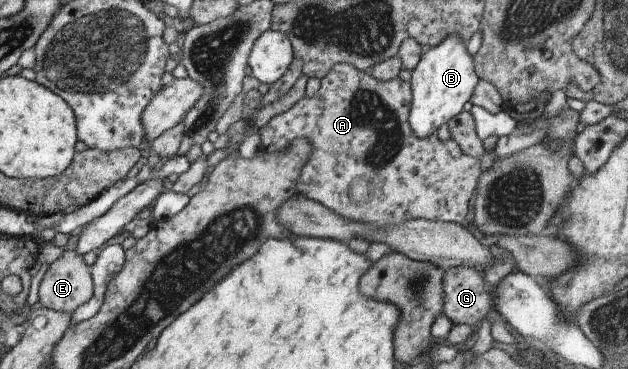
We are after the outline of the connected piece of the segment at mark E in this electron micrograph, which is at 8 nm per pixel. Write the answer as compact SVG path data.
M64 250L52 259L38 287L38 302L51 308L72 314L93 293L89 266L75 250Z

